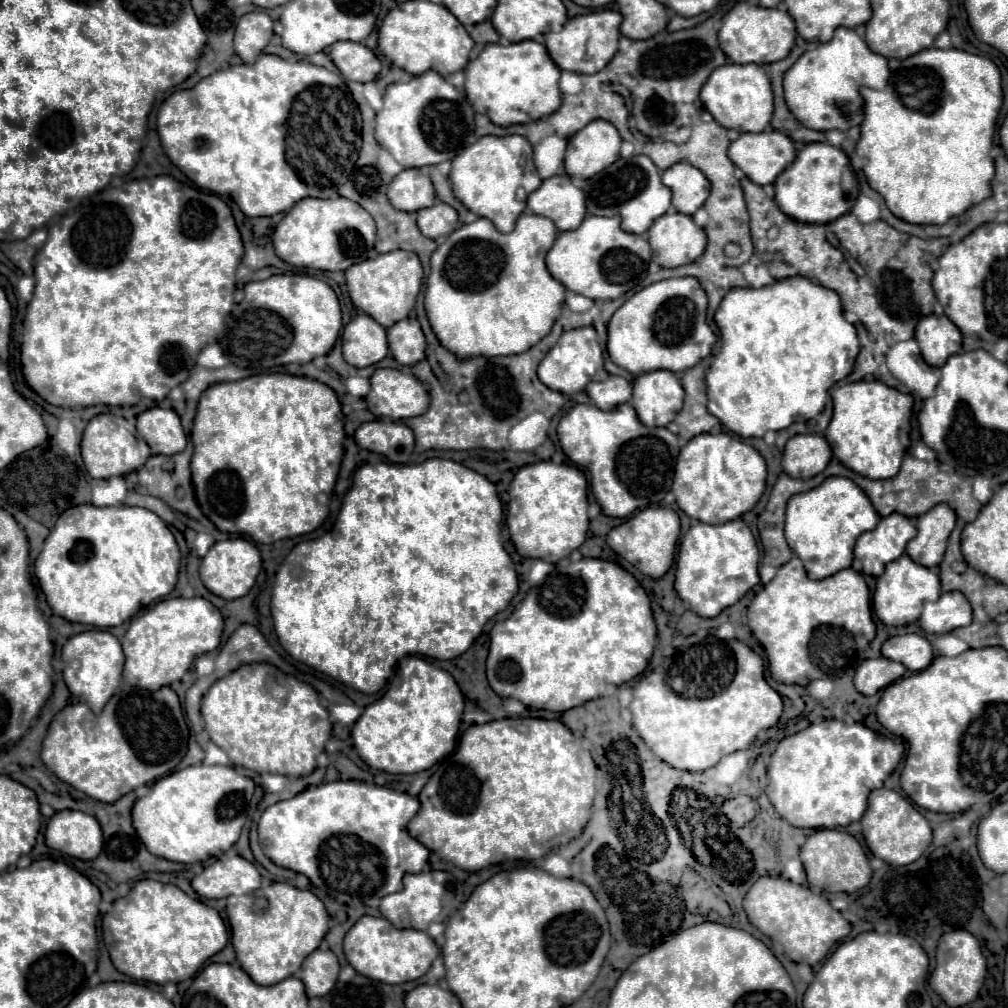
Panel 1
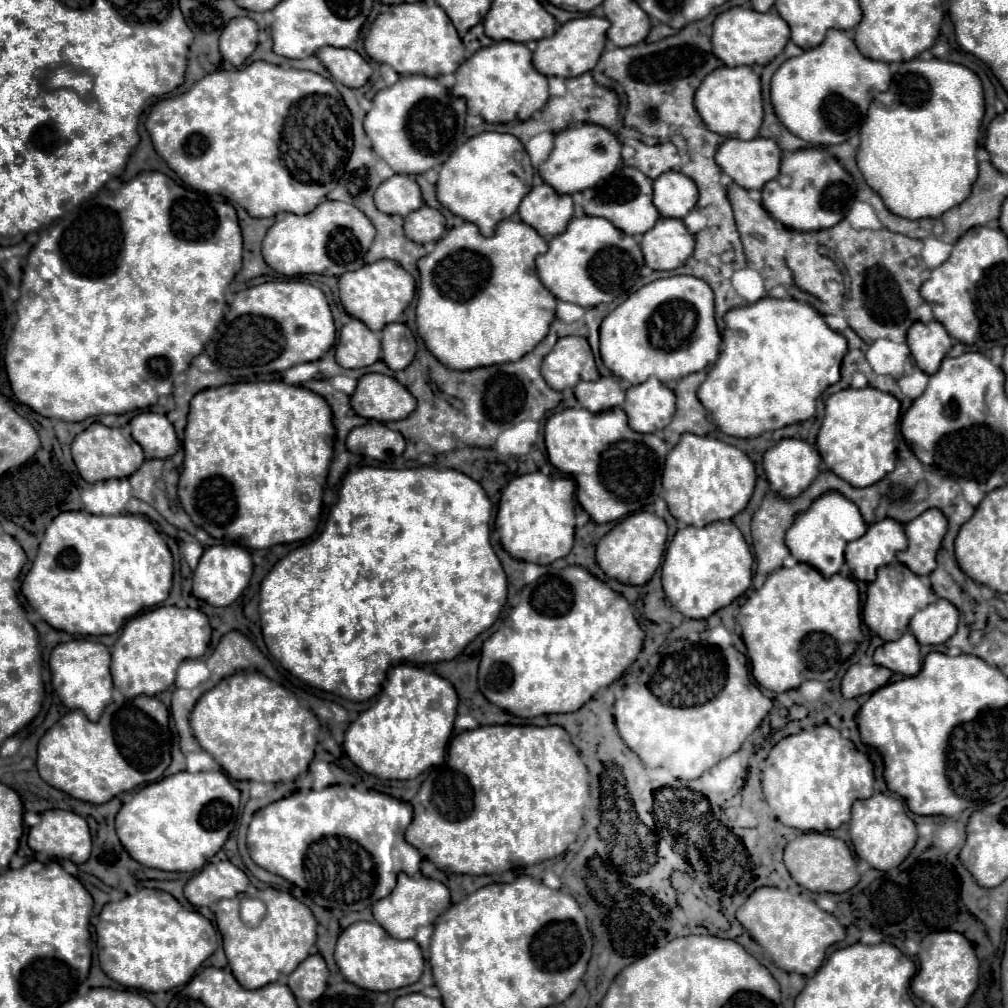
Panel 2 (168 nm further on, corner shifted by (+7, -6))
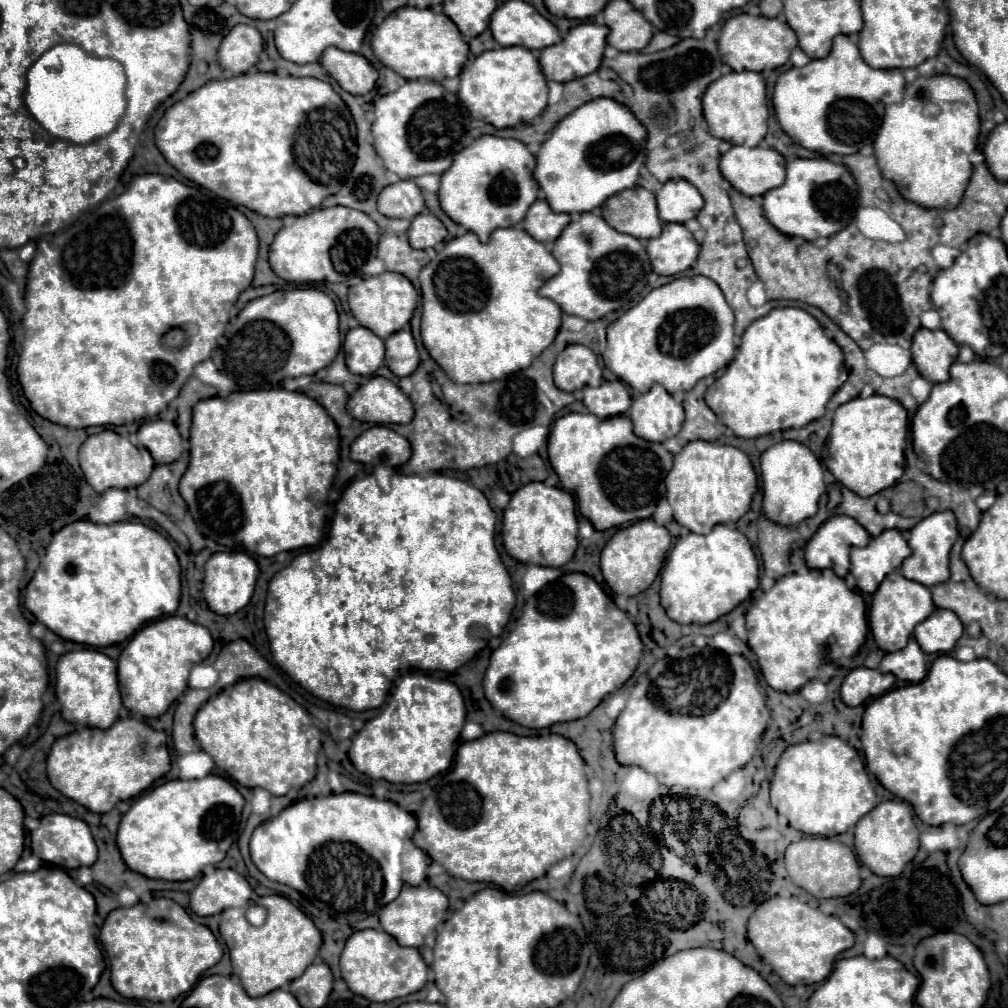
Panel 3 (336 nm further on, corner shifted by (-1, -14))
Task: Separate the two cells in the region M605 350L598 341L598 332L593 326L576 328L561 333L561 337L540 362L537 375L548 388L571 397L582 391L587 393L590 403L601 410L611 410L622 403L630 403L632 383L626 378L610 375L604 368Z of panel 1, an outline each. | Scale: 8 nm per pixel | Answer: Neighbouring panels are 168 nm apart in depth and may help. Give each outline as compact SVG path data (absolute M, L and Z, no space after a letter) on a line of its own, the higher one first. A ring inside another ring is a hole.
M593 326L576 328L561 333L561 337L540 362L537 375L548 388L571 397L584 391L589 382L606 380L610 376L604 368L605 350L598 341L598 332Z
M610 375L606 380L589 382L584 391L592 405L607 411L622 403L630 403L632 383L622 376Z

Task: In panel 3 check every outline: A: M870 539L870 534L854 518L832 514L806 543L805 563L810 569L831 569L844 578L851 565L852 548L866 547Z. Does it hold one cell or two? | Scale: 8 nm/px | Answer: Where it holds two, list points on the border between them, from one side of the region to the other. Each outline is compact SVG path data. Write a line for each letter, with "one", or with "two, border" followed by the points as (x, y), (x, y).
A: one

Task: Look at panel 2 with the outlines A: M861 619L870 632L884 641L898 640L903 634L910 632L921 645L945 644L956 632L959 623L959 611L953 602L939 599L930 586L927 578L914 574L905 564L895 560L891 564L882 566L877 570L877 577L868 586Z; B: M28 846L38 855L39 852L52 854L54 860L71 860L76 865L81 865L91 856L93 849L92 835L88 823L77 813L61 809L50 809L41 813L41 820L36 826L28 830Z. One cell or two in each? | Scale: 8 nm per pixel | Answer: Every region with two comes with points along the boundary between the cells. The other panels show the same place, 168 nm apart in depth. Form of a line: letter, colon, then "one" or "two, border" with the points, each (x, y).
A: two, border (938, 599), (922, 607), (909, 620), (908, 631)
B: one

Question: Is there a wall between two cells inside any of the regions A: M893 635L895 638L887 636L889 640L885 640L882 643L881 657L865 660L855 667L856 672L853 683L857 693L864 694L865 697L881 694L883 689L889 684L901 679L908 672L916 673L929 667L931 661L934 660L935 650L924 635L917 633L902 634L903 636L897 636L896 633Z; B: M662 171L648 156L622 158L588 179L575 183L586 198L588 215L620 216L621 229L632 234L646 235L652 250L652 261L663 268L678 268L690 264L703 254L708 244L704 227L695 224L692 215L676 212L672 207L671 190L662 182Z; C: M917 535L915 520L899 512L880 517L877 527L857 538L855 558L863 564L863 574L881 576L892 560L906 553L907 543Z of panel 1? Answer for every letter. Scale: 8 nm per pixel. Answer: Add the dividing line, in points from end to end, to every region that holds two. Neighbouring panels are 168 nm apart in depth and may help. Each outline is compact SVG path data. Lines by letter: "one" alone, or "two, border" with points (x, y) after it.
A: two, border (882, 654), (884, 657), (899, 661), (907, 672)
B: two, border (672, 210), (670, 209), (657, 217), (648, 227), (645, 234)
C: one

